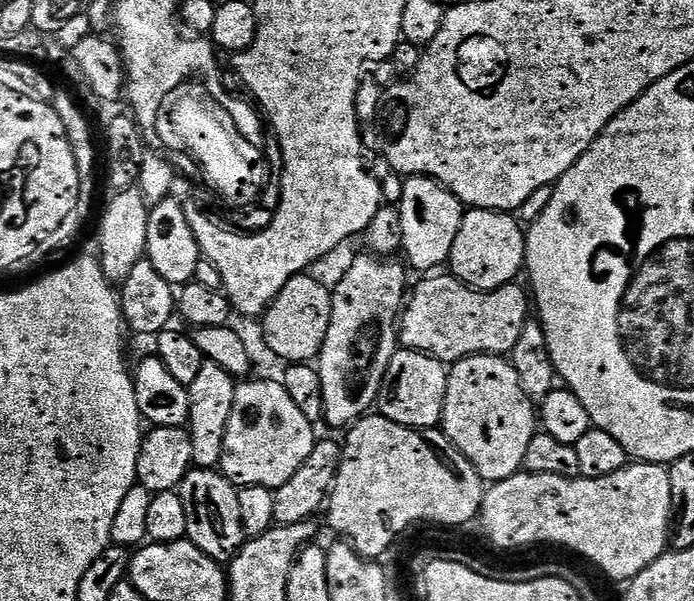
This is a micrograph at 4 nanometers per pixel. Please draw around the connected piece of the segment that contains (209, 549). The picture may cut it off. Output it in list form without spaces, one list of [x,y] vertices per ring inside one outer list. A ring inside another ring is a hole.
[[[193,467],[182,478],[178,491],[182,498],[182,507],[186,509],[187,539],[220,565],[227,565],[246,543],[242,514],[238,514],[237,485],[216,468]]]

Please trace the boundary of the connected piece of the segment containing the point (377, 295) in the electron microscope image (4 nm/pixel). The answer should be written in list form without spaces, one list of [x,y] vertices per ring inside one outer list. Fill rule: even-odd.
[[[363,255],[345,270],[344,277],[337,282],[336,288],[334,284],[331,289],[330,326],[326,330],[326,338],[318,357],[324,399],[323,419],[329,420],[336,428],[342,427],[341,429],[355,424],[375,405],[376,396],[380,393],[380,383],[390,366],[390,358],[394,358],[398,350],[398,321],[406,303],[406,289],[409,287],[409,273],[399,259]]]

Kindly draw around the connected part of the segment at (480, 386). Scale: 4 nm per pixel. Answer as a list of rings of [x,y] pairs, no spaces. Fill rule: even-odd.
[[[467,356],[448,368],[442,431],[452,441],[453,448],[468,461],[475,475],[487,482],[505,480],[523,469],[526,446],[530,446],[530,438],[538,431],[538,412],[522,390],[511,359],[504,356]]]

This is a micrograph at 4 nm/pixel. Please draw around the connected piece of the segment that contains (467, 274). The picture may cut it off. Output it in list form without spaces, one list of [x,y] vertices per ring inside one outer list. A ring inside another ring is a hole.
[[[474,208],[465,211],[462,227],[458,230],[458,238],[454,238],[454,250],[450,250],[448,264],[451,275],[475,292],[493,292],[513,283],[517,279],[516,275],[519,272],[521,275],[526,268],[526,232],[521,221],[515,215],[495,212],[489,208]]]

